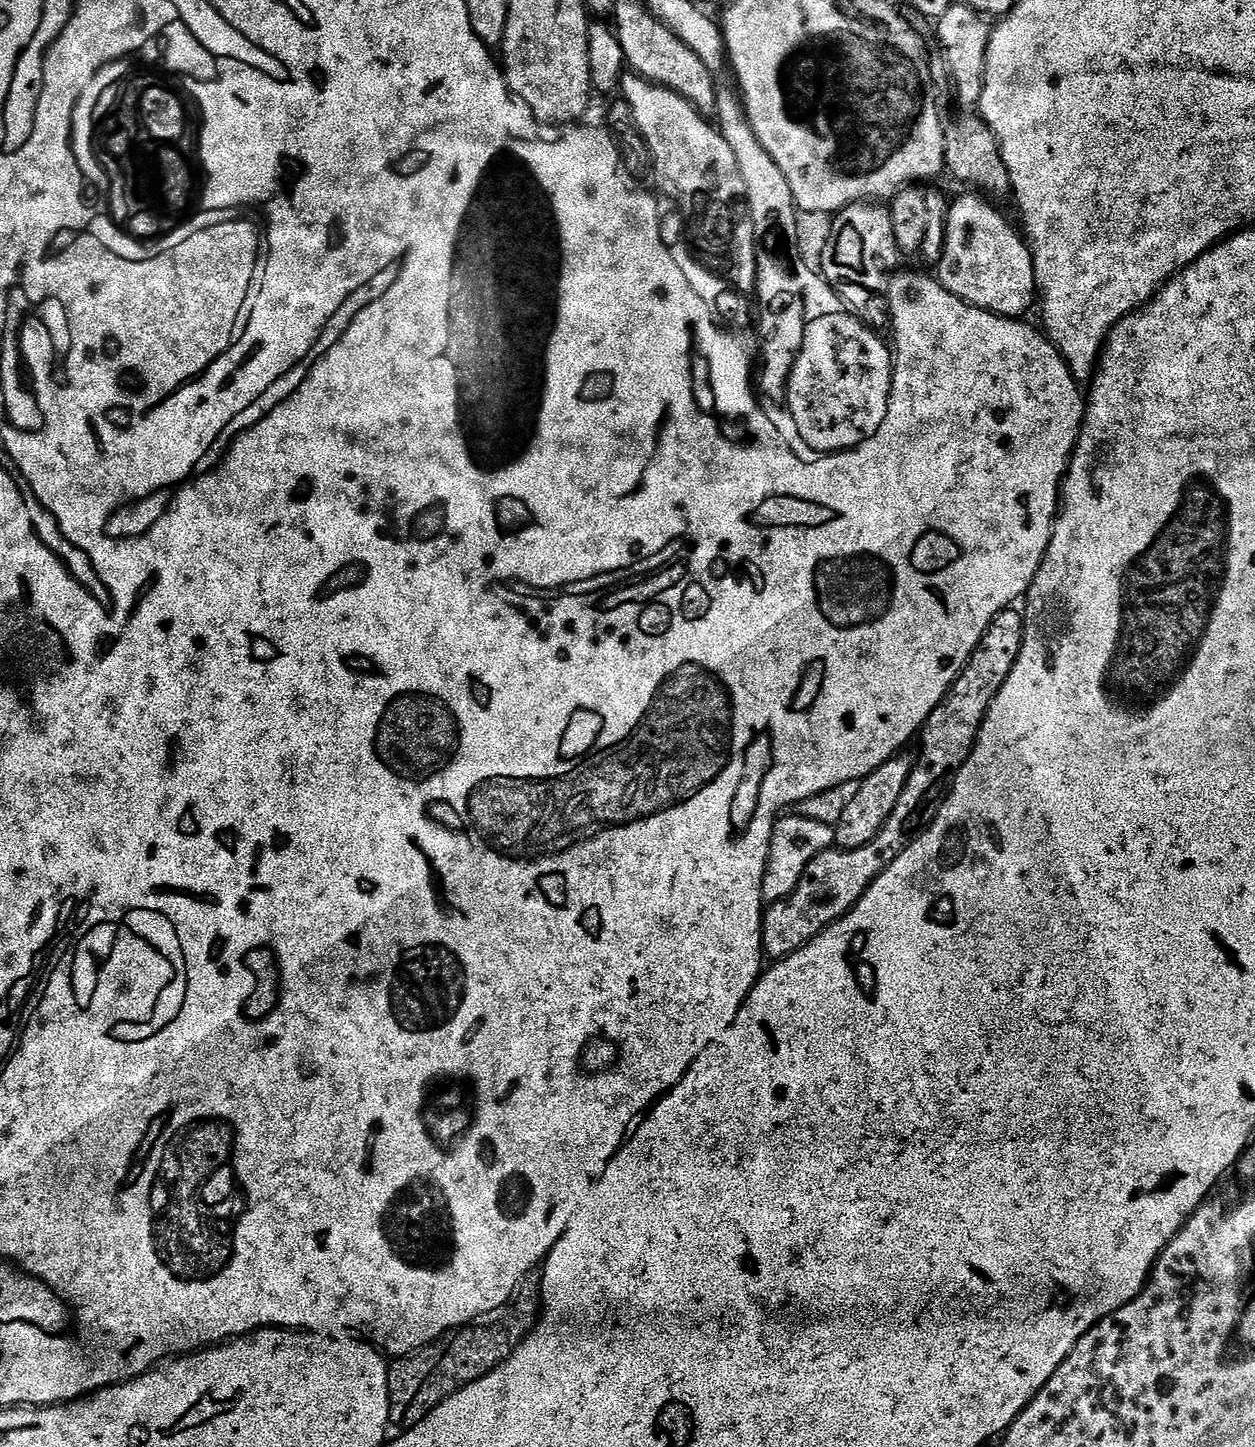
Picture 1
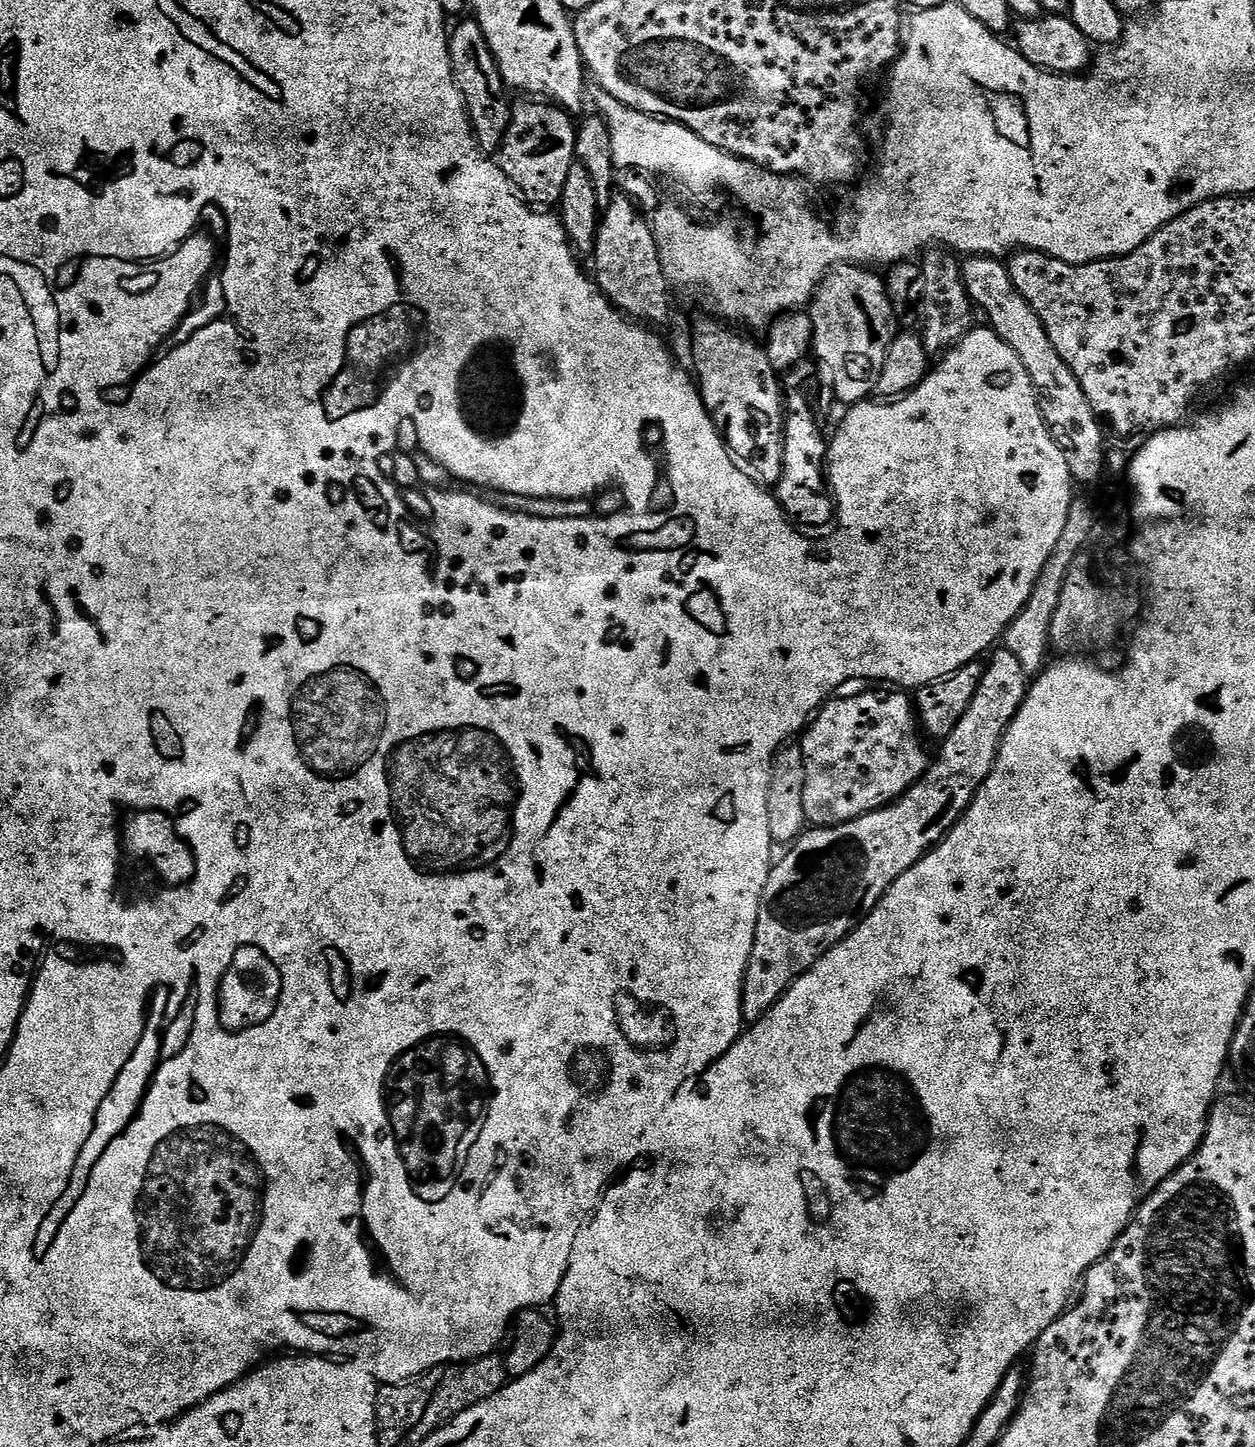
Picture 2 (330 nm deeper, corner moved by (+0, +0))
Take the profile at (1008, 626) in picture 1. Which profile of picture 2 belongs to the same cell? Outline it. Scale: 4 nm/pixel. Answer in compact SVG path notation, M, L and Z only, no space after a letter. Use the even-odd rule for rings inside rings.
M997 647L984 664L982 682L978 682L978 694L974 694L974 702L970 702L958 726L954 726L954 730L944 737L939 745L940 753L937 756L935 753L918 783L910 786L910 790L885 808L829 828L809 827L785 851L789 852L773 863L760 899L754 946L750 950L744 975L742 1014L745 1021L761 1020L772 1009L774 1002L780 1000L782 993L804 972L810 971L839 940L847 938L862 917L878 906L886 890L890 890L890 886L894 886L894 882L902 878L906 870L910 870L926 853L932 851L960 821L960 815L971 806L976 791L992 773L1002 738L1026 698L1029 683L1030 675L1022 668L1018 658L1006 647Z

